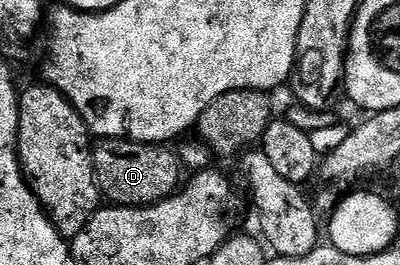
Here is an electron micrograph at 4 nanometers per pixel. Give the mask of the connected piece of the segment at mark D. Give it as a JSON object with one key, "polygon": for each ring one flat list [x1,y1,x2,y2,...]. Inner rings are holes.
{"polygon":[[104,138,94,143,91,159,95,165,95,179,99,185,100,195,108,203,116,206,151,206,154,202,161,202,170,198,180,189,179,177,185,174,180,163,178,153,167,144,154,142,133,142,129,138]]}

